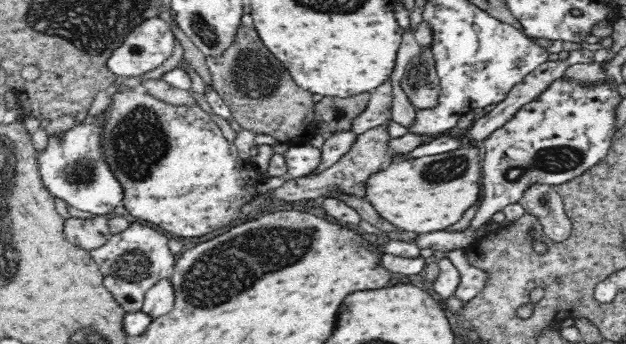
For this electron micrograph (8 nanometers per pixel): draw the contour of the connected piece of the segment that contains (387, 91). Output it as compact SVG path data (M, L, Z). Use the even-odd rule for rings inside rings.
M390 81L369 92L370 100L363 115L353 124L350 130L362 135L377 126L387 126L392 121L393 94Z

